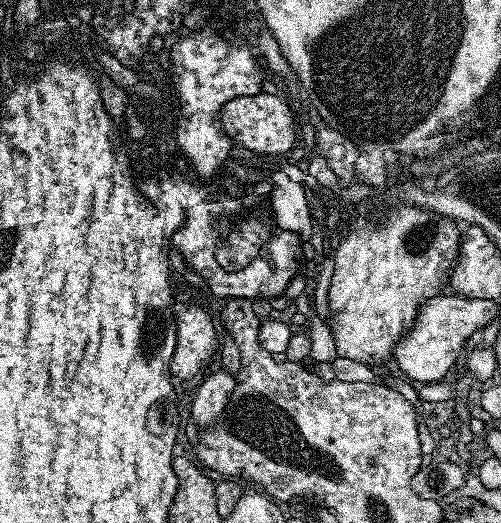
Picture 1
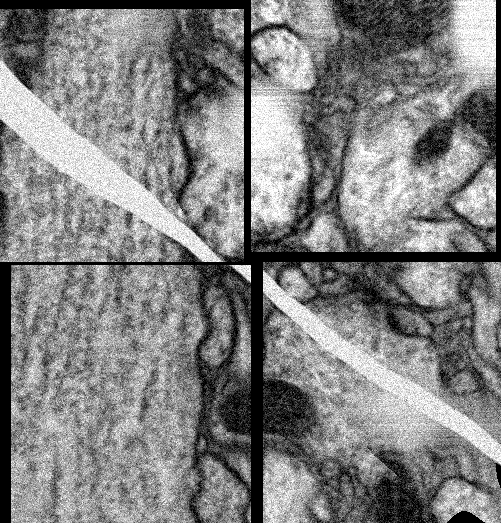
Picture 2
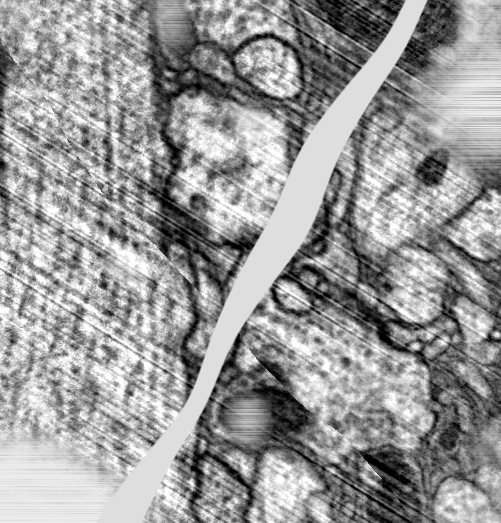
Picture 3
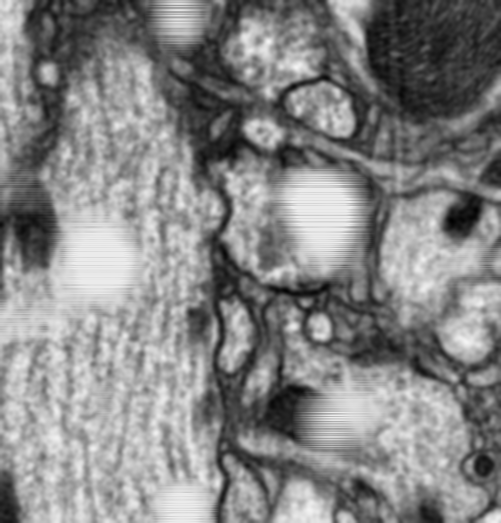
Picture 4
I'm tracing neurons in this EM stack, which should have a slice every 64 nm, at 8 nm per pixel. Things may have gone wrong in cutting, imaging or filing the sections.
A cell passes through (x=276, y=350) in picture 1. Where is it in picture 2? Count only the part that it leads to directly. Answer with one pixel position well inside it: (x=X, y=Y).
(x=293, y=282)

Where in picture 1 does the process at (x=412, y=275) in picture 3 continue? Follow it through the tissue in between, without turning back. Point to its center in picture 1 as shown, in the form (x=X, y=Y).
(x=427, y=352)

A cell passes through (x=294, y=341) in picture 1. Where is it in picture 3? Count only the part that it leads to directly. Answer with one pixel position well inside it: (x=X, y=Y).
(x=308, y=277)

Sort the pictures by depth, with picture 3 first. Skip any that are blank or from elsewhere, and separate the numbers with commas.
3, 2, 4, 1

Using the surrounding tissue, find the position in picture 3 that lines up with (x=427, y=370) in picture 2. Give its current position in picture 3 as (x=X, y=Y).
(x=418, y=383)

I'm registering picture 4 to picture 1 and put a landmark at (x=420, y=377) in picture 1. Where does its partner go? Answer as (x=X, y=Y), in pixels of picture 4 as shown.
(x=465, y=364)

